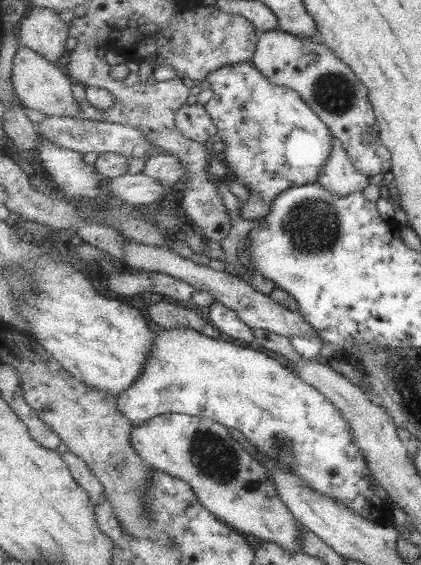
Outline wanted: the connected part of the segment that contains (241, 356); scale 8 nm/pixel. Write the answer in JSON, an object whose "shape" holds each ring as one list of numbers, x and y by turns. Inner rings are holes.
{"shape":[[163,328,155,335,141,378,120,394,118,405,135,427,167,413,212,418,228,429,240,431,258,452,276,460,283,470,299,475,319,494,341,501,343,506,349,506,371,522,382,526,392,524,393,508,388,501,375,496,375,476,367,464,366,455,354,443,342,412,322,391,295,376,291,369,267,356,257,346,237,343,226,337,213,338,190,328]]}

